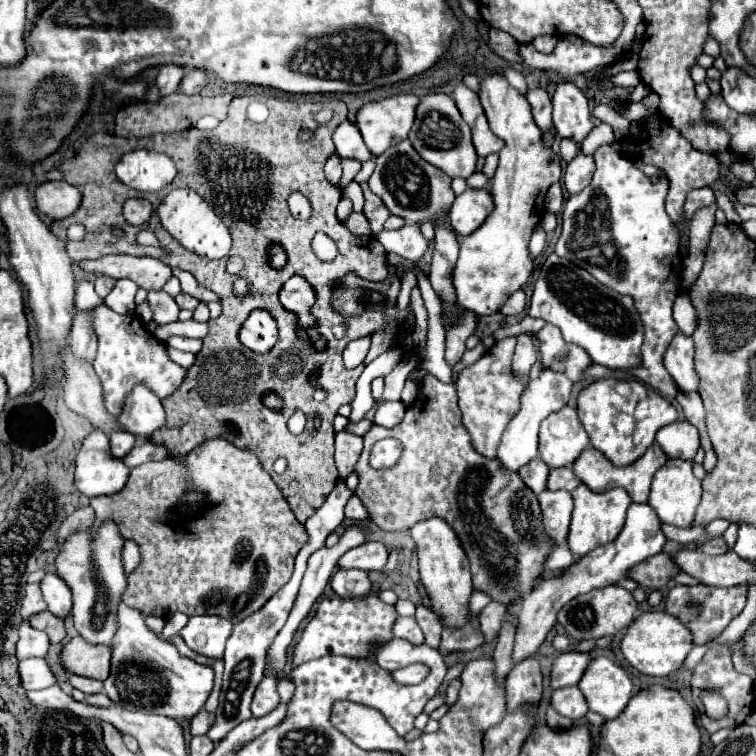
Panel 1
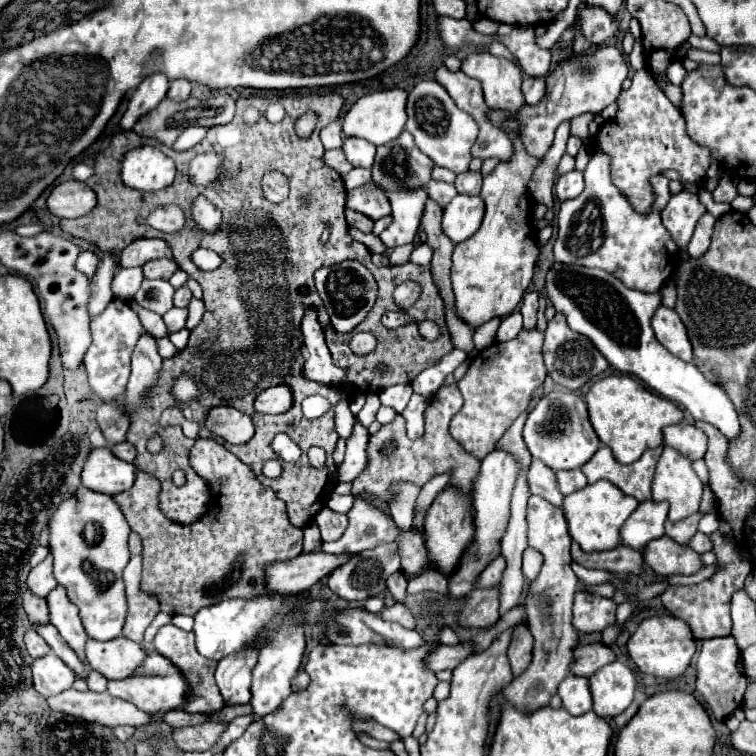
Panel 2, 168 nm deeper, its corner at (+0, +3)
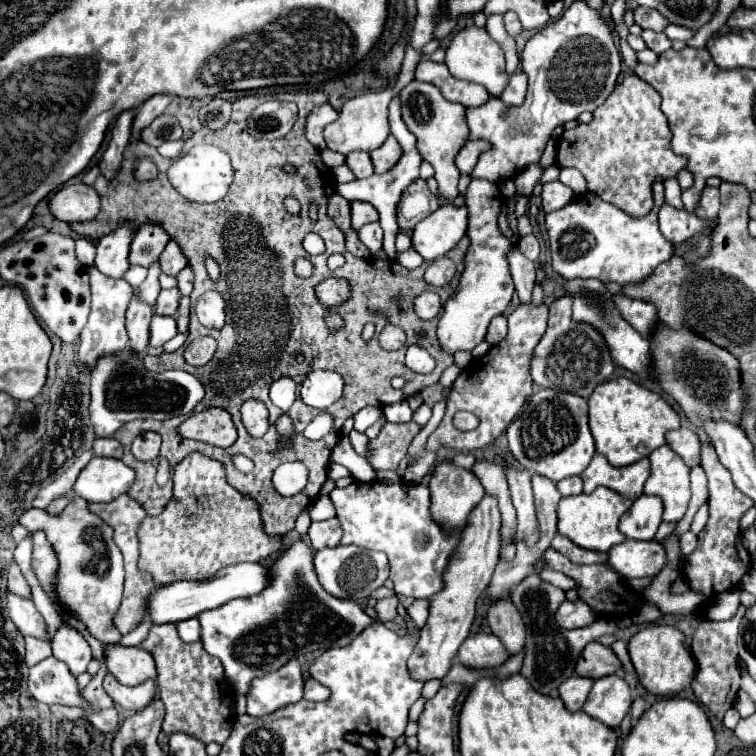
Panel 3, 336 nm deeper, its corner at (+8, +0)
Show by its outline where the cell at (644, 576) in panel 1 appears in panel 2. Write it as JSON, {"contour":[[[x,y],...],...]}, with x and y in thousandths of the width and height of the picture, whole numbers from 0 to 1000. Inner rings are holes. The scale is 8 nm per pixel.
{"contour":[[[757,717],[754,728],[757,728],[757,741],[772,751],[807,754],[817,762],[825,762],[825,759],[849,762],[852,759],[849,730],[841,730],[831,722],[817,722],[817,725],[796,728],[796,730],[772,730],[762,717]]]}

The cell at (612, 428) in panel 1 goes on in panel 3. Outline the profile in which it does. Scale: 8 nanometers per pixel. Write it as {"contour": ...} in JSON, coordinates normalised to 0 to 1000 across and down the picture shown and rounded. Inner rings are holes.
{"contour":[[[828,499],[794,507],[780,522],[778,536],[780,536],[780,570],[786,578],[787,602],[799,602],[812,618],[825,618],[844,610],[849,604],[841,597],[847,586],[857,597],[870,594],[873,589],[881,586],[878,581],[881,570],[899,565],[897,546],[881,533],[881,528],[873,520],[860,517]]]}

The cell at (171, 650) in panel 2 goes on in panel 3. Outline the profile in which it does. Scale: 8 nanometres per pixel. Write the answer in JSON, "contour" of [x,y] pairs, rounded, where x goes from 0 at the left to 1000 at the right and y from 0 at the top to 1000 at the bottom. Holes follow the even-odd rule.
{"contour":[[[230,824],[198,829],[198,837],[185,851],[185,856],[201,864],[206,872],[209,914],[220,935],[220,951],[214,959],[217,970],[225,972],[230,967],[243,967],[259,972],[270,983],[286,980],[294,985],[310,959],[307,922],[312,922],[312,917],[296,898],[296,882],[291,872],[275,866],[267,851],[241,851]]]}

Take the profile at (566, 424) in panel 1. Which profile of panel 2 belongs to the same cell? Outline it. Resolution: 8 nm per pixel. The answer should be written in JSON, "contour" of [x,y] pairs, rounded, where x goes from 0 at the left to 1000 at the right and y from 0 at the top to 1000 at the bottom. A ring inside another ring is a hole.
{"contour":[[[728,519],[714,526],[696,556],[693,585],[701,601],[717,608],[730,622],[767,619],[794,593],[794,582],[772,545],[770,526],[759,519]]]}

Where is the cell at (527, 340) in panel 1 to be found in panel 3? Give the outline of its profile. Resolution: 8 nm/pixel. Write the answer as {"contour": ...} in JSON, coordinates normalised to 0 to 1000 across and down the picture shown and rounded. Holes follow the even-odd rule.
{"contour":[[[680,321],[672,332],[672,351],[675,351],[675,361],[683,377],[683,388],[688,393],[690,401],[701,401],[701,390],[704,390],[704,380],[709,372],[709,353],[701,343],[696,343],[688,335],[685,321]]]}

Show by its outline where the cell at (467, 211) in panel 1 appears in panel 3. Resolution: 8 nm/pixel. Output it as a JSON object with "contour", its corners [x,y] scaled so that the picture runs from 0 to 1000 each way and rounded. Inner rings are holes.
{"contour":[[[585,271],[548,300],[545,327],[561,340],[561,345],[574,345],[590,337],[614,313],[616,300],[616,274]]]}

